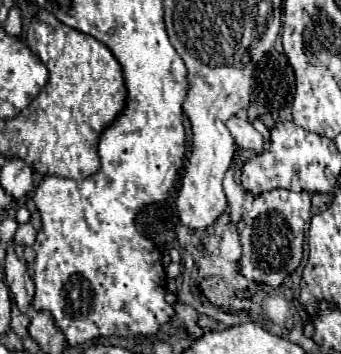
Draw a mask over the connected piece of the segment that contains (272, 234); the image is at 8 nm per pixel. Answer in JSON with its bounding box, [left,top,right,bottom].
[240,189,310,287]

